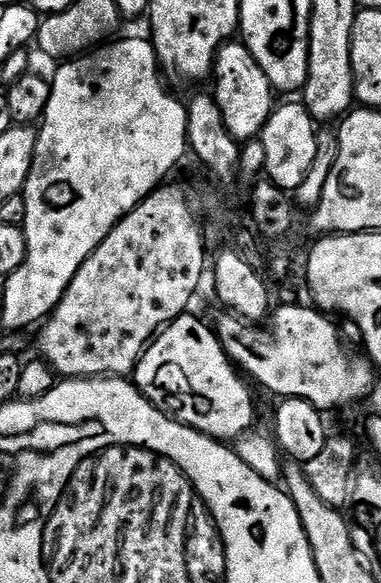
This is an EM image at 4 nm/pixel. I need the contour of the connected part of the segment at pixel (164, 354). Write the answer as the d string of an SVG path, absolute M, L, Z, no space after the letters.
M192 314L179 316L145 348L144 355L136 363L134 383L140 389L140 393L171 420L205 432L213 440L232 442L253 427L252 419L256 416L256 404L252 401L251 390L248 389L249 381L241 375L223 348L214 346L213 333L208 332L199 332L196 329L196 320Z

